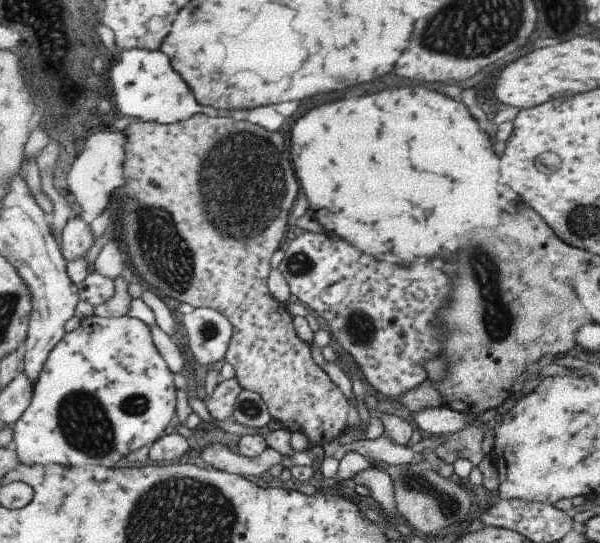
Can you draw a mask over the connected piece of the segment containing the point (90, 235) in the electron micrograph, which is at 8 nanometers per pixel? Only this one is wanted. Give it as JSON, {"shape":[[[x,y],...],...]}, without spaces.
{"shape":[[[82,215],[70,216],[61,234],[62,252],[67,260],[84,257],[90,252],[95,236],[89,223]]]}

